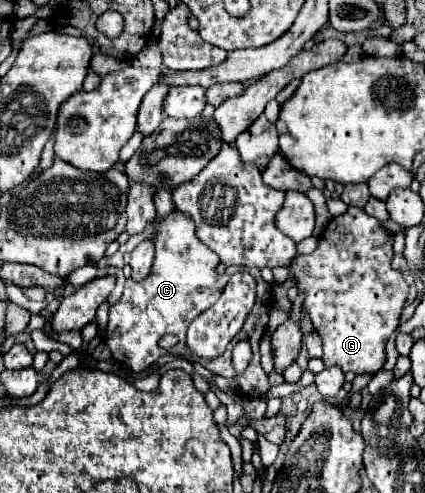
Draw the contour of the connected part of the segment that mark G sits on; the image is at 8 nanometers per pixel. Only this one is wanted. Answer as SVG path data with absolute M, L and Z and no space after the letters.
M349 207L345 215L329 221L323 231L317 249L311 255L297 255L291 263L291 273L297 279L299 291L305 293L303 307L309 311L315 331L323 339L323 363L325 367L341 367L343 373L353 371L357 375L377 373L385 359L385 345L393 331L399 327L399 317L407 301L409 285L405 277L391 269L393 259L393 235L387 233L377 219L367 215L359 207Z

